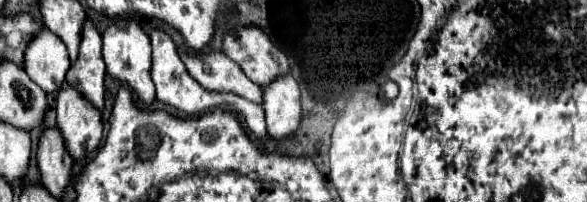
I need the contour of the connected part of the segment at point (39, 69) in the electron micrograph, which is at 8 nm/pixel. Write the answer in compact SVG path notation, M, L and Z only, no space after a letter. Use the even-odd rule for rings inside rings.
M48 28L38 30L26 44L24 70L48 94L58 90L70 68L68 50L62 40Z

